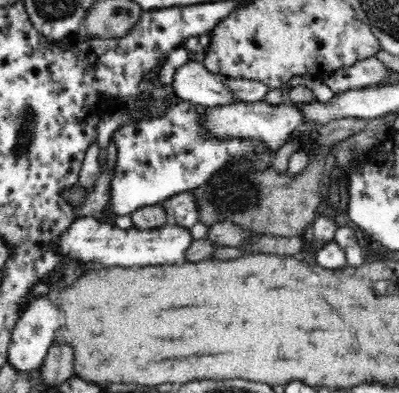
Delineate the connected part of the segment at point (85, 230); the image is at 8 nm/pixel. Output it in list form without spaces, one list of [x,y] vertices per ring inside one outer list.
[[[85,216],[74,220],[69,229],[62,232],[53,245],[58,253],[79,259],[83,263],[101,263],[106,267],[139,268],[184,264],[187,249],[193,240],[189,228],[175,223],[166,223],[164,226],[155,229],[139,230],[131,227],[126,230],[116,225],[112,226],[109,222]]]

